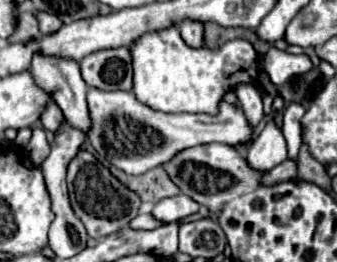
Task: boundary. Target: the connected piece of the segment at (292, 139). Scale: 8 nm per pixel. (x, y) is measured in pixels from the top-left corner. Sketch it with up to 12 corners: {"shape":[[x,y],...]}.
{"shape":[[289,104],[283,114],[285,134],[291,158],[303,144],[301,118],[307,108]]}

